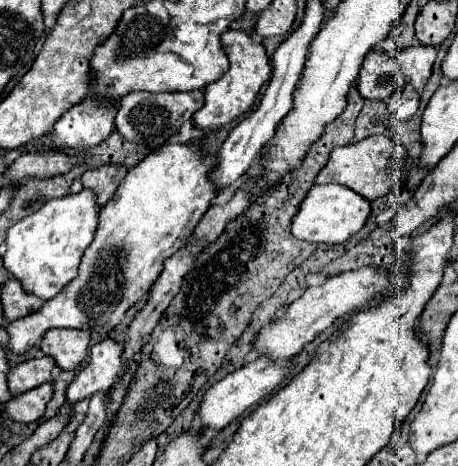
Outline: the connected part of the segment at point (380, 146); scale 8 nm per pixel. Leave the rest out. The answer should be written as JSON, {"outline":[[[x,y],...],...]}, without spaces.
{"outline":[[[373,135],[363,141],[349,143],[345,147],[335,147],[329,155],[327,165],[315,177],[315,183],[339,183],[339,185],[345,185],[345,187],[353,189],[355,193],[363,195],[365,199],[373,201],[377,197],[383,197],[385,193],[389,193],[389,189],[395,185],[391,169],[393,169],[393,163],[401,161],[403,157],[405,157],[405,151],[401,147],[397,147],[393,143],[393,139],[389,139],[385,135]]]}

